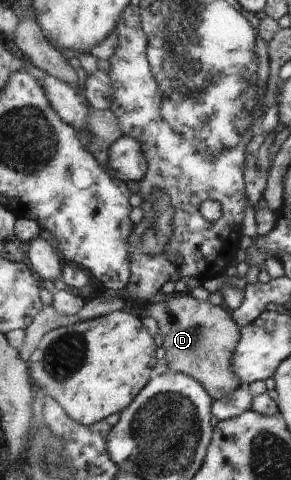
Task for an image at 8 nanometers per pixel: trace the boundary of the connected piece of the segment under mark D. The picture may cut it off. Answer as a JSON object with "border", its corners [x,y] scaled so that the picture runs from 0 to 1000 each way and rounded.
{"border":[[[660,615],[570,617],[577,625],[557,625],[536,633],[509,635],[509,654],[536,667],[546,683],[543,704],[553,706],[553,729],[574,754],[577,771],[595,777],[636,779],[684,794],[729,833],[763,829],[777,821],[797,821],[818,808],[818,785],[801,775],[801,750],[811,725],[818,725],[818,704],[828,704],[828,688],[818,688],[808,665],[790,658],[770,640],[729,635],[715,627],[667,625]]]}

